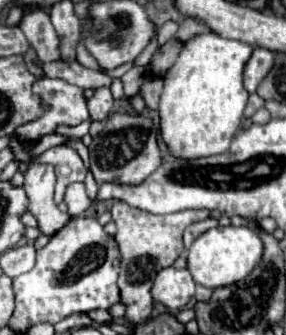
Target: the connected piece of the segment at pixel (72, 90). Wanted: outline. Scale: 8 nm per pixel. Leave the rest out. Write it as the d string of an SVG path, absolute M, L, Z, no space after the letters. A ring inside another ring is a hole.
M40 79L34 83L34 91L42 97L50 109L32 123L26 123L16 129L16 133L26 141L38 141L42 135L52 133L56 125L78 125L88 119L86 101L82 97L82 89L70 85L62 79Z

